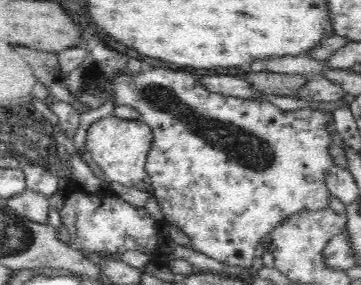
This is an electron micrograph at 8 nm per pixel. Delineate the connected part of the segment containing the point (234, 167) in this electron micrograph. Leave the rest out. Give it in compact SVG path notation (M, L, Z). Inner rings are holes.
M156 65L148 67L147 70L137 72L137 74L128 74L127 69L120 69L112 76L97 79L92 83L81 83L76 87L71 85L66 86L68 91L72 93L75 100L89 108L101 108L109 98L113 100L113 106L122 107L130 106L140 110L145 123L151 127L153 132L152 146L147 156L146 174L151 182L151 196L157 200L157 204L163 211L163 221L168 224L173 224L175 228L179 228L185 236L189 236L192 242L192 247L203 254L208 254L218 260L227 264L227 266L252 266L251 260L255 257L255 247L262 240L264 236L270 234L279 223L285 221L289 216L296 214L304 209L321 209L328 206L328 197L330 192L324 184L324 169L327 169L332 163L332 157L329 154L328 146L330 145L330 134L326 131L326 124L332 121L332 114L323 114L321 111L310 109L297 109L296 111L282 111L275 107L269 101L253 101L245 98L237 98L233 96L226 96L225 93L219 92L218 89L210 88L206 84L205 77L187 70L177 70L165 68L165 66Z

